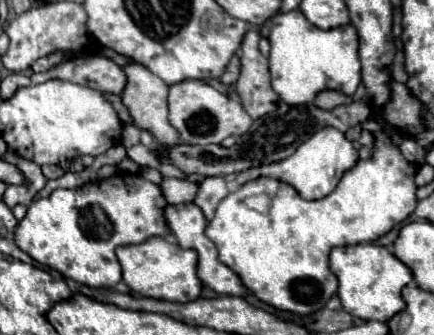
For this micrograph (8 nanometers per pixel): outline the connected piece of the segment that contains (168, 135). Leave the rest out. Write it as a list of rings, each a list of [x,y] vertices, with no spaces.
[[[134,63],[134,65],[128,65],[126,67],[126,73],[128,73],[128,83],[126,83],[126,89],[122,93],[122,103],[126,105],[126,109],[130,111],[130,117],[132,117],[132,123],[138,127],[138,129],[146,129],[150,131],[156,141],[160,145],[176,145],[176,143],[182,143],[180,137],[178,137],[178,131],[174,131],[174,127],[170,125],[168,121],[168,103],[166,103],[166,97],[168,97],[168,85],[158,79],[158,75],[154,75],[152,71],[148,71],[146,67]]]

